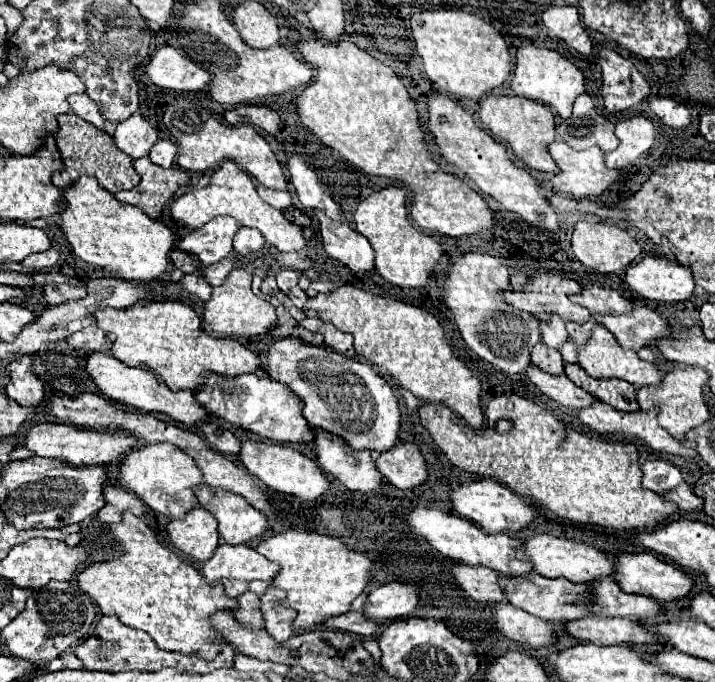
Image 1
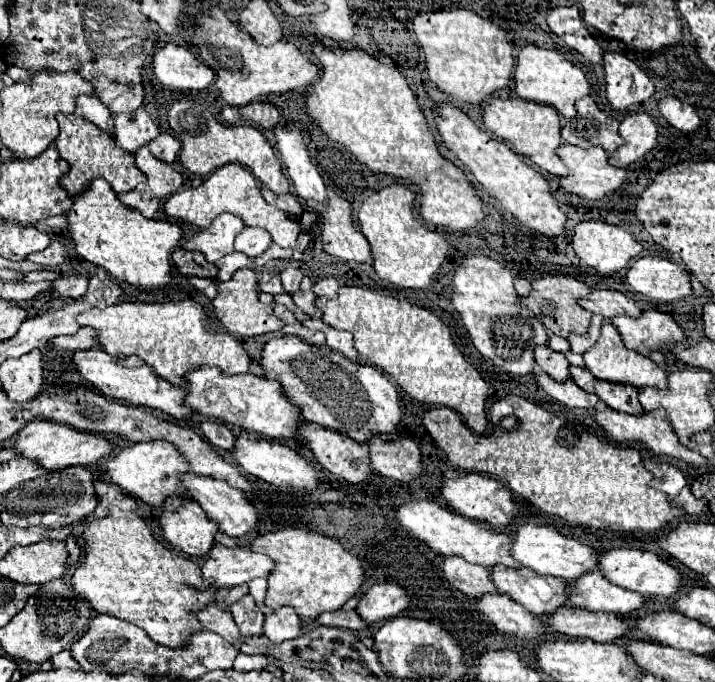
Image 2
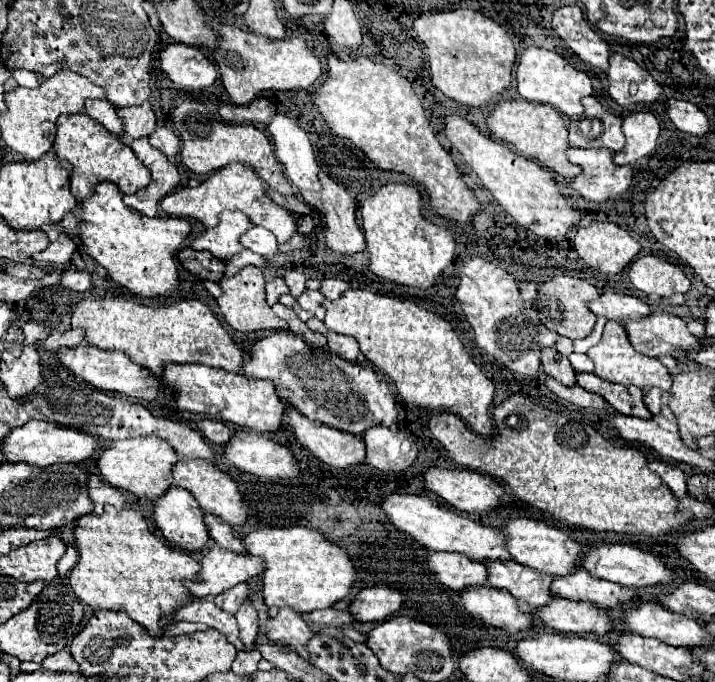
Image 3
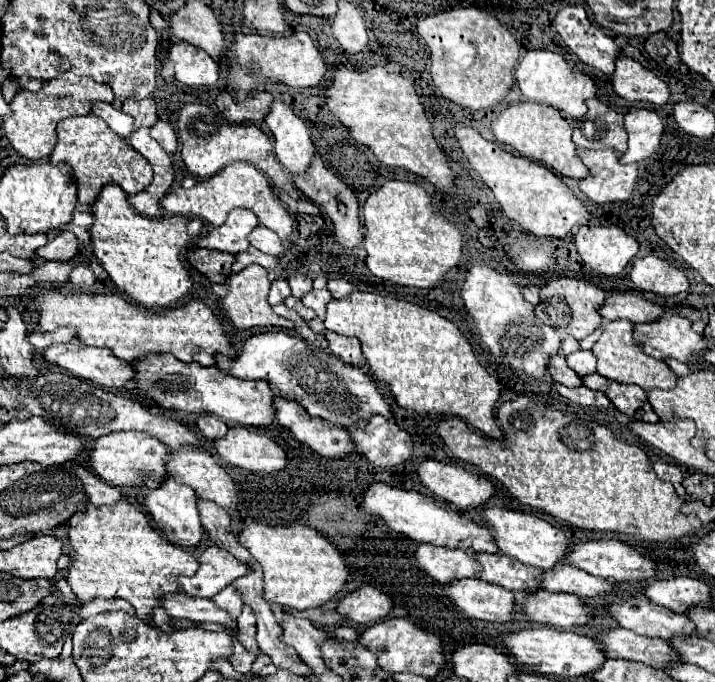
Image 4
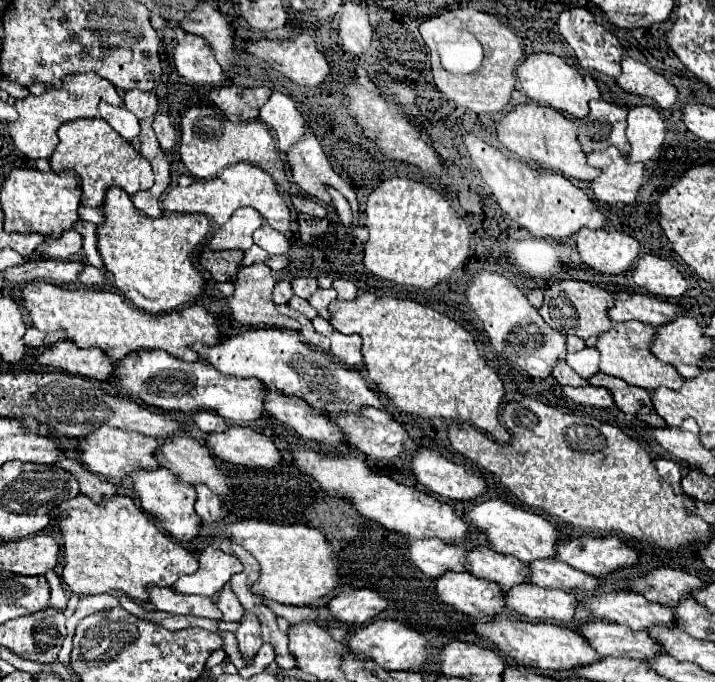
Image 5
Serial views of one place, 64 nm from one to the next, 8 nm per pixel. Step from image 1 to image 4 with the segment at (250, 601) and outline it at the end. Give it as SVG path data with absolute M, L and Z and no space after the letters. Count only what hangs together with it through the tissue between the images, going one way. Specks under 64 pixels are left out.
M244 606L240 618L238 618L238 634L236 634L238 642L248 650L248 652L256 652L258 650L258 642L256 642L256 616L252 612L252 608Z

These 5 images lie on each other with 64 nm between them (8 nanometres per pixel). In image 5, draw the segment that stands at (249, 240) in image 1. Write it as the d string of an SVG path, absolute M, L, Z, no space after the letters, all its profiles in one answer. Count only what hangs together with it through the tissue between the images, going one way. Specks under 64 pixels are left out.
M264 224L260 230L254 232L254 244L258 244L260 248L264 248L270 254L286 254L292 246L286 234L276 232L268 224Z

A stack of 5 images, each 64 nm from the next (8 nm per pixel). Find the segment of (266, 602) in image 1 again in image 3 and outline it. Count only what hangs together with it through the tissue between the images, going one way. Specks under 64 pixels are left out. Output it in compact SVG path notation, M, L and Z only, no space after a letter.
M280 608L278 616L268 622L268 636L272 640L284 642L304 660L310 660L308 640L314 636L314 632L310 630L308 622L292 608Z

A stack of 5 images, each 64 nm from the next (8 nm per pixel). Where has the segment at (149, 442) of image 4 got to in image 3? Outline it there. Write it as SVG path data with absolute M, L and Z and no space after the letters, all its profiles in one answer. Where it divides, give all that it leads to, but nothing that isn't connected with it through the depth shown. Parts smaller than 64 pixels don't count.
M136 436L136 438L112 440L108 448L100 452L96 466L102 478L114 488L124 488L138 496L146 496L148 500L154 500L174 484L170 470L176 462L178 462L178 454L172 450L168 442L160 440L158 436Z

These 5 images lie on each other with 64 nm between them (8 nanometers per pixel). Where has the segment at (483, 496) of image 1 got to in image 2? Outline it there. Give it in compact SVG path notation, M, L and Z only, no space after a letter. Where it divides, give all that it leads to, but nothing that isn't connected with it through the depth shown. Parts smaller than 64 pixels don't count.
M468 472L468 474L460 476L458 480L446 478L440 482L440 492L456 512L460 512L462 516L468 516L472 520L486 520L492 526L506 526L508 522L512 522L518 516L518 506L512 498L510 490L500 480L484 476L484 474Z

